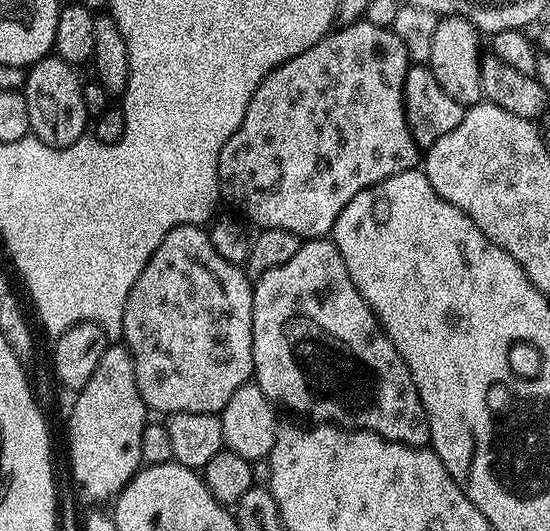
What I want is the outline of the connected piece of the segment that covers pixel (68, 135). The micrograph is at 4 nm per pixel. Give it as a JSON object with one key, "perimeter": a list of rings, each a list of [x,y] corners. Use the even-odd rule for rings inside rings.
{"perimeter":[[[49,54],[31,65],[24,78],[22,91],[26,98],[26,110],[30,110],[31,135],[51,148],[65,148],[78,142],[85,135],[84,127],[90,124],[84,101],[84,84],[76,72],[79,71],[61,56]]]}

